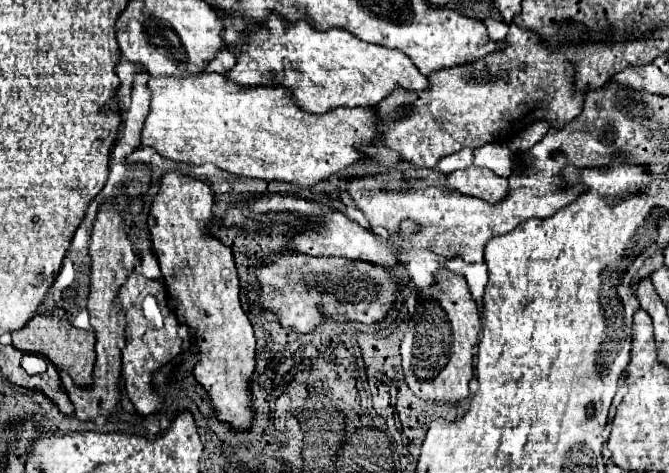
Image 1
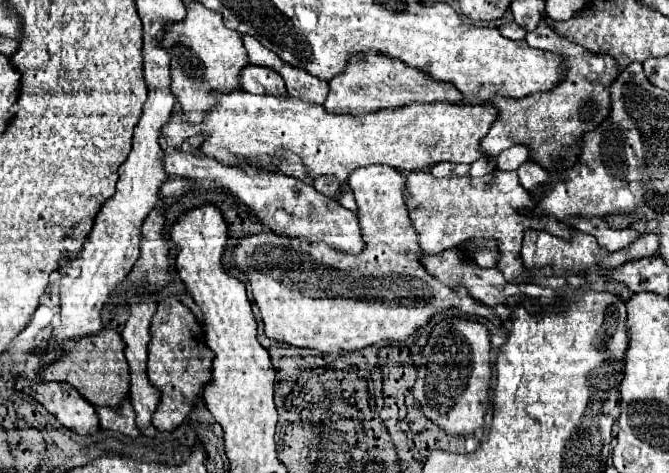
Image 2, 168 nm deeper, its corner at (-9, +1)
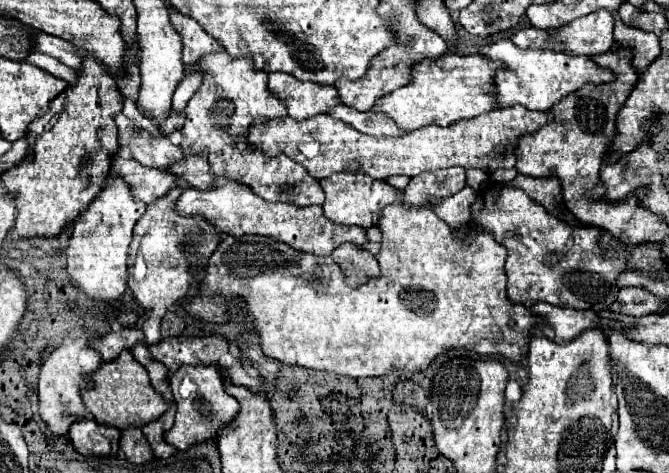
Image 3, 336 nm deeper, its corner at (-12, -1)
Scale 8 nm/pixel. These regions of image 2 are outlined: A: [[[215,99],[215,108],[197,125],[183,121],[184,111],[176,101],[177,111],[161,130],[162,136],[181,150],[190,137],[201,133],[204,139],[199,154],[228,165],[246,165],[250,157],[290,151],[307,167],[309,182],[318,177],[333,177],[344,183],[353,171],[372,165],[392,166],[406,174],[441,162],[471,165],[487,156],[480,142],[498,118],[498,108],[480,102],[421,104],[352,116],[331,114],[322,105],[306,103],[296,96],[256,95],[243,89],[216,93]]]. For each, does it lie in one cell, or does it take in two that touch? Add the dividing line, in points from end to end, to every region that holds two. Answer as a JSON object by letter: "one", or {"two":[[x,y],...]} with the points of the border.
{"A":"one"}

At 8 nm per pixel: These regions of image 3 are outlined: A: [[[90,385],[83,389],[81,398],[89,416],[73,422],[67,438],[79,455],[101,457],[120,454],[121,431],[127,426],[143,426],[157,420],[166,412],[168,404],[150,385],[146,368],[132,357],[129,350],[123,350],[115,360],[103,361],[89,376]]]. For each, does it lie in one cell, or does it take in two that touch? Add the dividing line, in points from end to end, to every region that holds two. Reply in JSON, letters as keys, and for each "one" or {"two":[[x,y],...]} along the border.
{"A":{"two":[[89,416],[101,424],[112,425],[120,431]]}}

